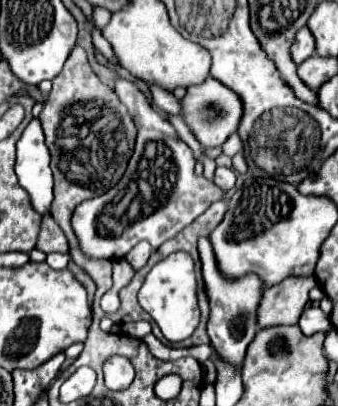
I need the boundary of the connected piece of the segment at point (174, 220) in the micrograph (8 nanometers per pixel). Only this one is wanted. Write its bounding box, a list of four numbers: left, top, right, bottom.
[72,78,224,260]

